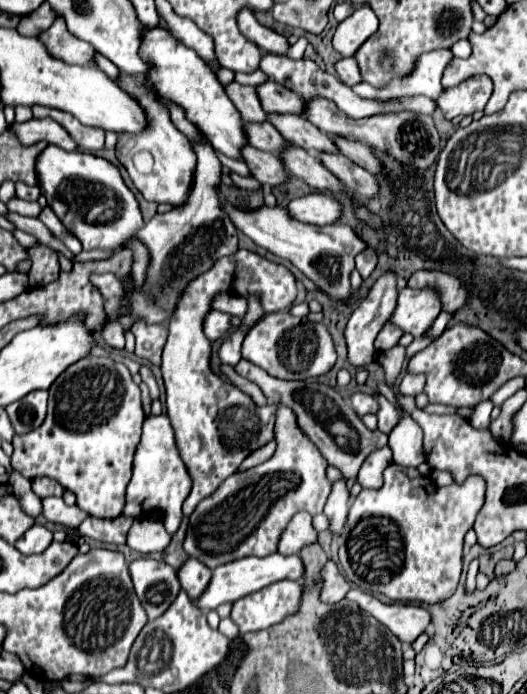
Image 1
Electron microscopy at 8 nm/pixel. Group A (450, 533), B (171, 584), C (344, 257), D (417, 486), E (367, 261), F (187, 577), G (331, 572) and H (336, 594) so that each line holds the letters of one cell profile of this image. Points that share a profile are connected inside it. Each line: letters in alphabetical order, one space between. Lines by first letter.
A D
B
C
E
F
G H

